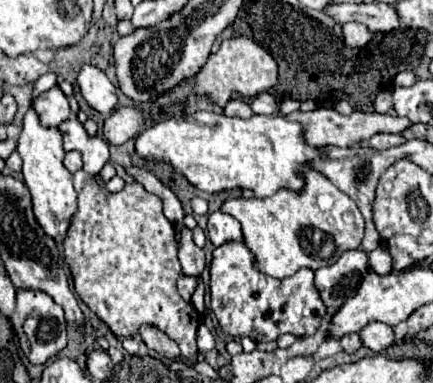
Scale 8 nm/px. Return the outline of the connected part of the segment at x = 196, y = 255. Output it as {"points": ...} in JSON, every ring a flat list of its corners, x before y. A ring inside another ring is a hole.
{"points":[[181,226,181,238,179,238,179,262,181,262,181,272,185,276,197,278,203,268,205,268,205,254,199,246,195,246,191,238,191,230,187,226]]}

